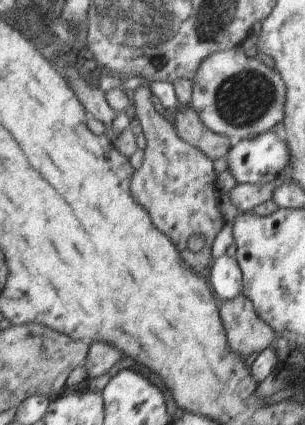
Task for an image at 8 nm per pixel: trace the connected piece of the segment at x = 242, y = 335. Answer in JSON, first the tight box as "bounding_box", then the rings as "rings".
{"bounding_box":[222,294,274,356],"rings":[[[243,294],[222,300],[222,324],[226,324],[230,348],[242,356],[260,352],[274,340],[273,330],[257,316],[252,302]]]}

